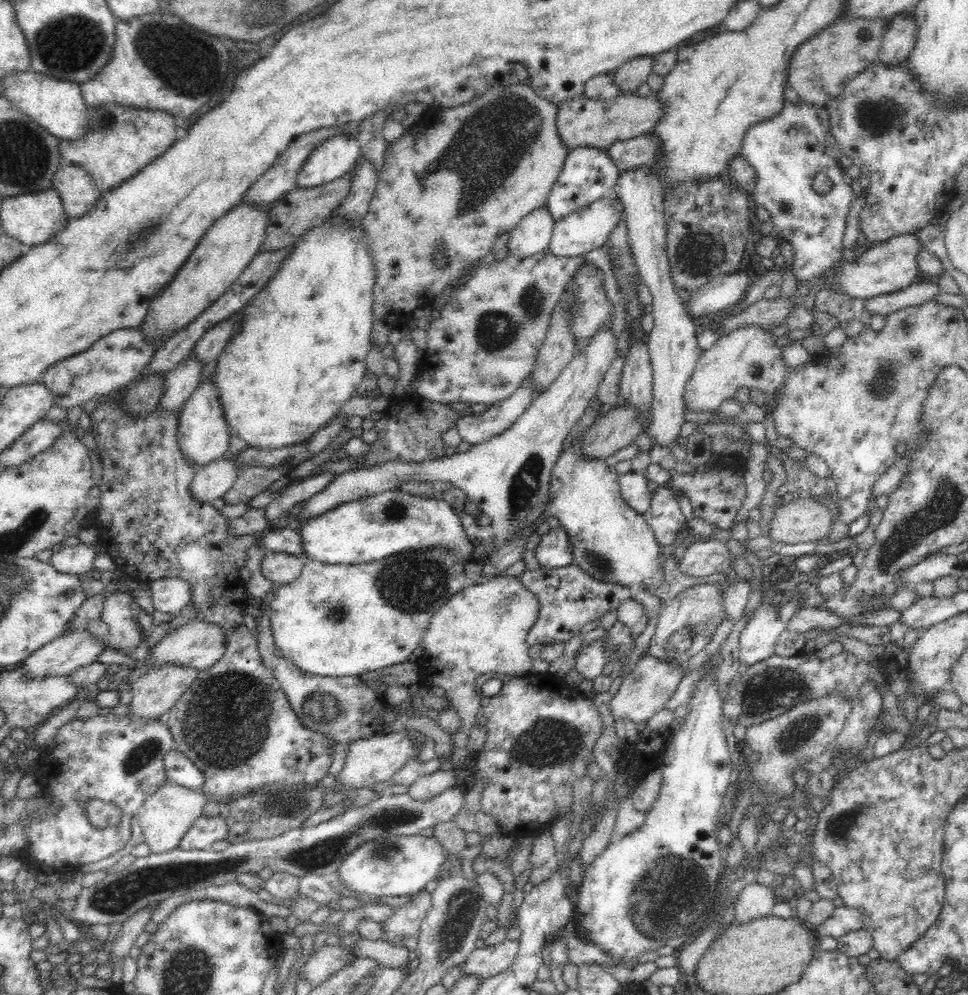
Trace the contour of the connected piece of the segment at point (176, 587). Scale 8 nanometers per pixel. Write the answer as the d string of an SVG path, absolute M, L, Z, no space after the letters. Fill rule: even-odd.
M162 578L149 584L149 597L154 610L178 614L190 603L190 585L180 578Z

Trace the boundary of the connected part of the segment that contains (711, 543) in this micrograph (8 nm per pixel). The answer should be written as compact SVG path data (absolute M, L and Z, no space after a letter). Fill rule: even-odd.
M714 539L695 541L686 547L680 571L687 576L706 577L715 572L732 574L727 545Z

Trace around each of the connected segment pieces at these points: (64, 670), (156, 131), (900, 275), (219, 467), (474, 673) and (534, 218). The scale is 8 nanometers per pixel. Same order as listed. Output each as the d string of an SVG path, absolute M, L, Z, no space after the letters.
M85 628L66 632L31 652L20 666L24 677L67 676L81 666L96 661L106 646Z
M116 105L87 107L89 131L78 140L60 140L60 154L64 164L79 166L87 170L90 178L101 191L132 178L139 170L164 154L181 132L174 123L174 115L166 111L146 110Z
M914 233L879 241L878 244L865 250L861 256L851 262L839 259L832 264L830 269L833 269L833 272L825 278L824 284L828 284L830 291L844 293L848 297L859 299L902 290L903 287L917 279L919 272L916 268L916 254L920 252L921 248L922 244L918 242Z
M224 456L216 462L204 466L190 482L191 500L198 500L206 504L220 499L234 485L237 472L235 464L225 460Z
M500 576L500 578L490 578L487 582L480 583L480 584L474 584L474 585L467 585L466 588L463 588L460 590L460 592L457 592L454 594L436 614L432 615L432 618L430 618L430 624L428 624L426 630L424 631L424 634L422 634L422 640L418 642L418 645L420 645L420 648L422 648L421 652L424 652L422 655L420 655L420 659L423 659L424 662L426 662L426 666L424 666L424 674L422 674L422 677L419 677L418 683L421 687L432 687L432 686L440 686L440 688L443 688L445 690L445 696L446 698L450 699L452 701L452 706L454 706L454 709L459 714L460 717L460 726L458 726L458 730L454 732L454 734L449 734L450 738L453 742L453 747L450 753L450 759L453 768L456 768L459 770L461 766L464 764L465 758L468 756L469 751L466 745L468 744L468 736L474 726L476 726L476 714L478 714L478 711L481 710L481 700L479 699L478 692L475 687L475 680L478 678L478 676L483 674L491 674L496 676L503 676L503 675L510 675L512 676L520 676L524 673L528 672L532 668L532 658L528 656L528 645L524 642L524 638L526 638L526 634L528 634L528 630L530 630L530 626L536 622L536 614L538 614L538 599L534 599L534 595L528 591L528 589L524 588L522 586L522 583L518 581L516 576Z
M546 206L534 209L509 233L506 243L508 254L528 258L546 250L555 221L551 218Z

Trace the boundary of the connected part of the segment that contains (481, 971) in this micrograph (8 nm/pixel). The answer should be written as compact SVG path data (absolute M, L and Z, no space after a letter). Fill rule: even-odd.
M507 940L496 946L485 946L473 950L463 967L463 974L488 979L500 975L517 958L519 940Z

